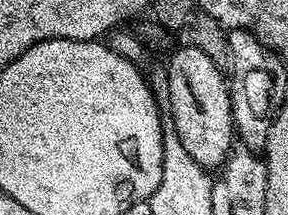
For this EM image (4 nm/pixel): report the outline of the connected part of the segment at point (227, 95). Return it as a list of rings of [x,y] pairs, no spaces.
[[[190,43],[184,44],[184,49],[179,49],[171,57],[171,62],[167,65],[167,105],[171,108],[171,121],[173,124],[173,131],[180,136],[181,144],[189,151],[189,155],[197,161],[201,168],[208,171],[215,171],[222,166],[223,162],[227,160],[228,155],[233,152],[233,146],[237,141],[237,134],[235,132],[235,121],[231,117],[231,90],[229,88],[228,78],[225,76],[224,70],[217,67],[217,63],[213,63],[213,59],[209,59],[209,55],[205,55],[205,51],[201,51],[195,45]]]

